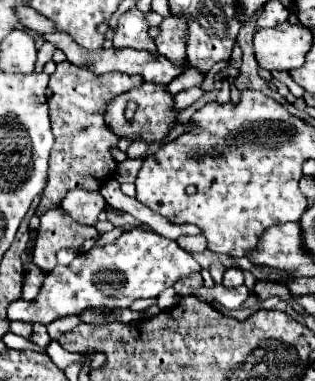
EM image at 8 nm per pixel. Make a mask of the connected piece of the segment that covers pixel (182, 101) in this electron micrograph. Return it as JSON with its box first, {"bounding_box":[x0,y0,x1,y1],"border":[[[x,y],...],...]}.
{"bounding_box":[175,87,205,109],"border":[[[191,87],[187,91],[181,91],[175,95],[175,107],[177,109],[185,109],[189,105],[193,105],[197,99],[201,99],[205,93],[201,90],[200,87]]]}

